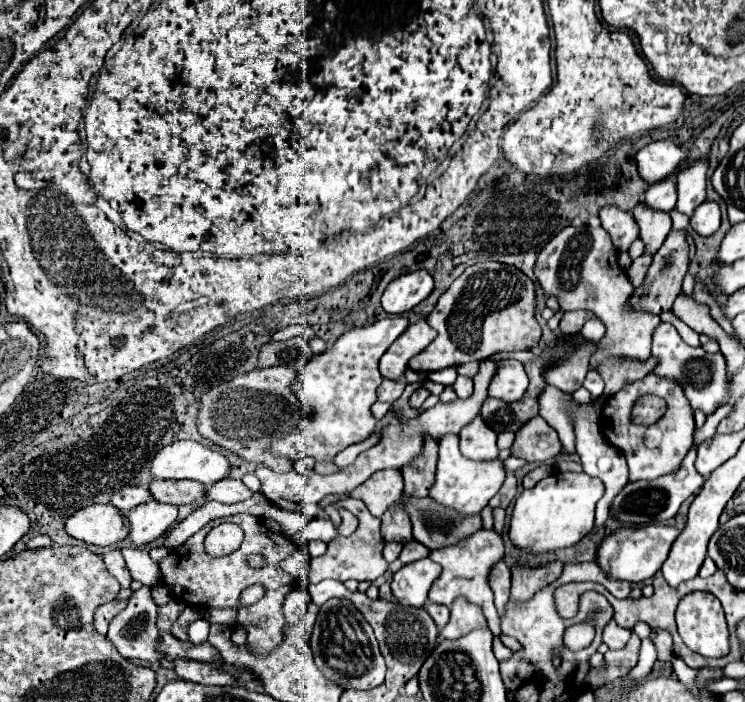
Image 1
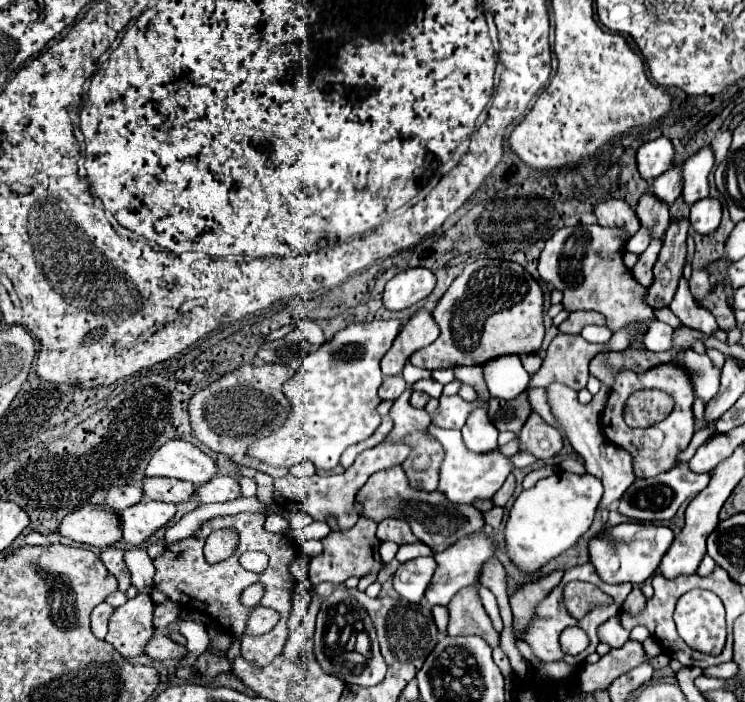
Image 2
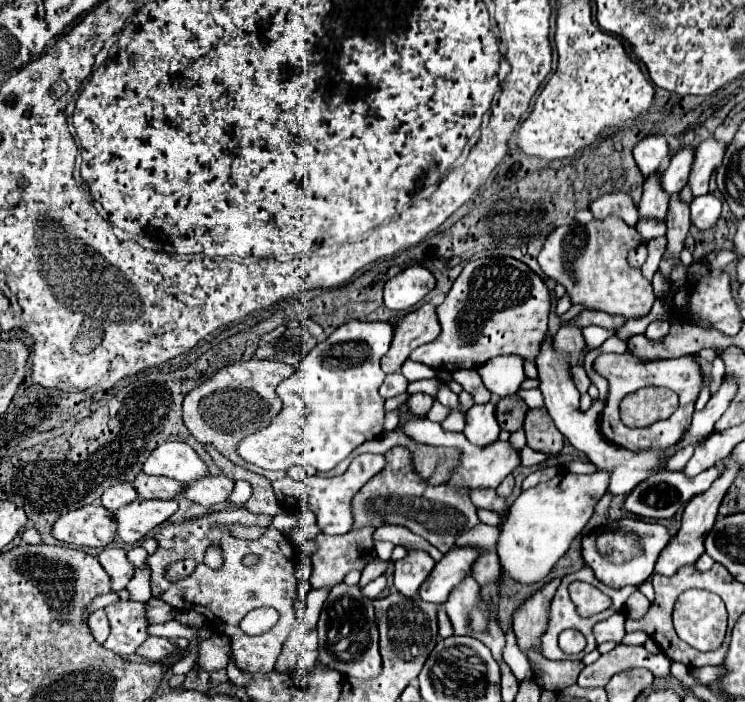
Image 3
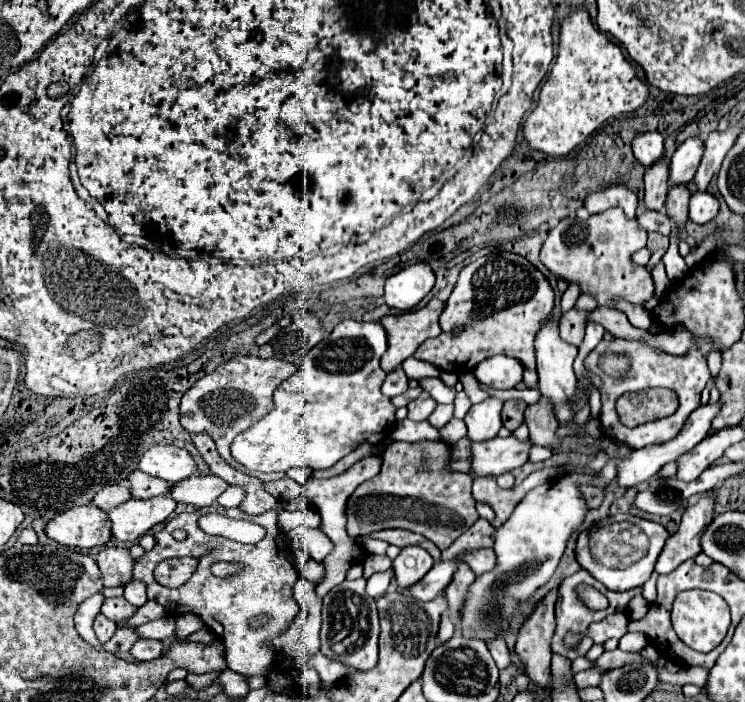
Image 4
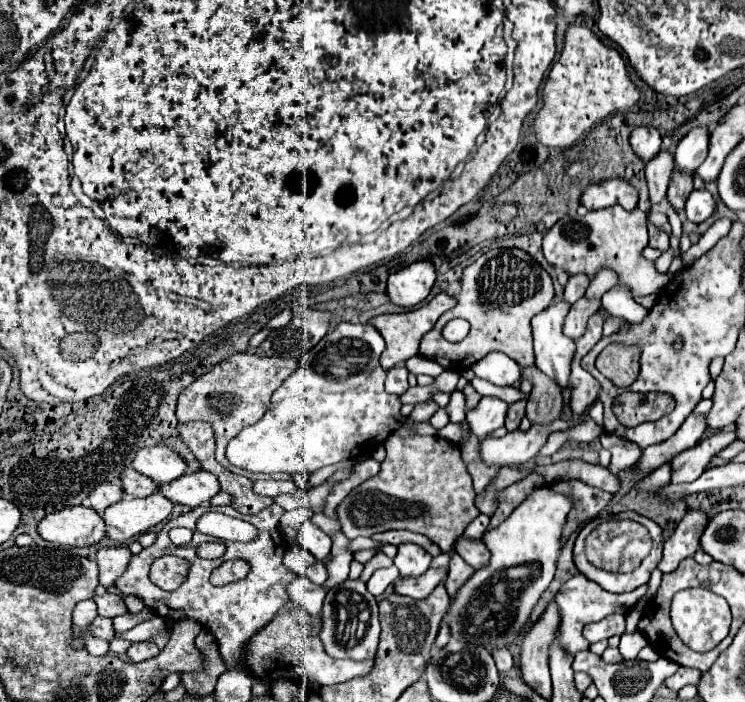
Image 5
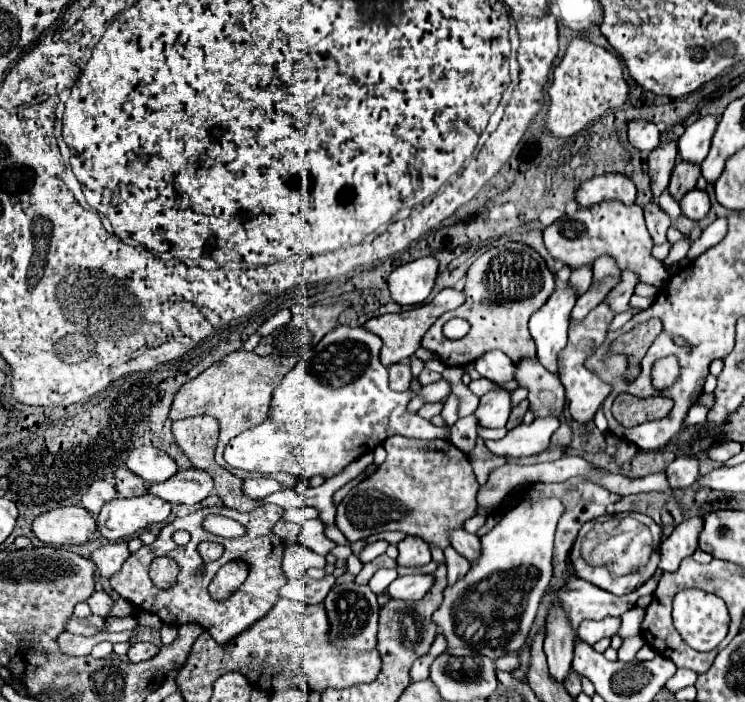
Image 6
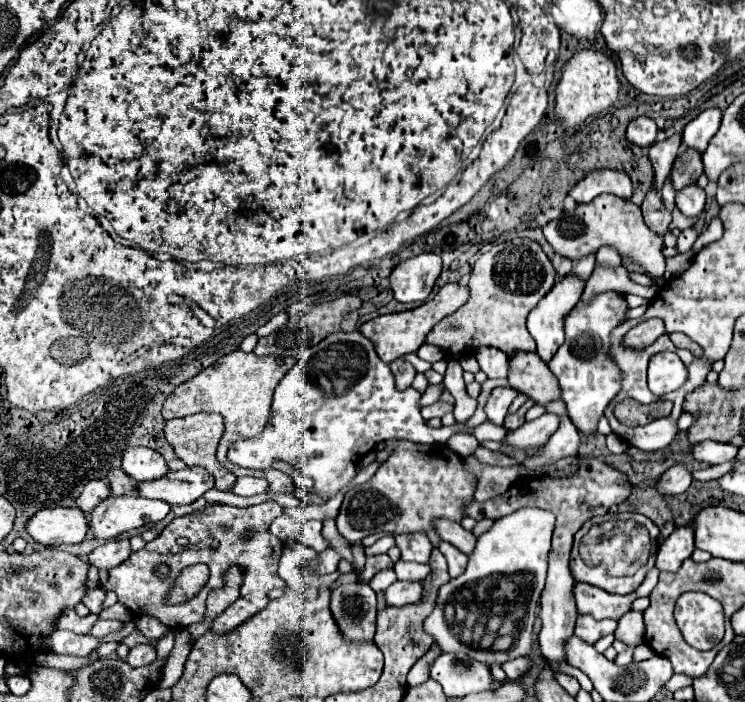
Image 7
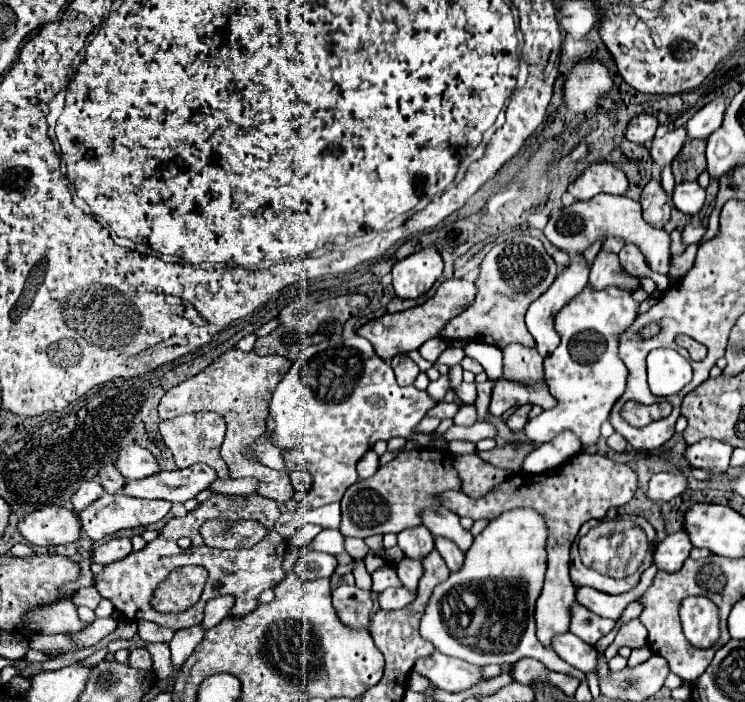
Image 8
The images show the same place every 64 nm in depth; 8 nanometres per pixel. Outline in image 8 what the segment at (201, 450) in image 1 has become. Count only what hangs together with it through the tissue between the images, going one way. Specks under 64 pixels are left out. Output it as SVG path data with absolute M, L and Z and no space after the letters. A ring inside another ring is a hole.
M136 444L120 448L114 466L126 480L138 480L138 478L152 476L152 474L160 472L156 458L146 448L136 446Z

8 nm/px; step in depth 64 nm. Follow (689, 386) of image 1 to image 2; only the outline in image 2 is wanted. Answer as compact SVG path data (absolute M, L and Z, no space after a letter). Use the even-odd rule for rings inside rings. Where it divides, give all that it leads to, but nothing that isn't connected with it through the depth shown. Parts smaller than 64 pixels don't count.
M658 320L650 322L650 326L646 330L646 336L644 336L646 348L652 350L652 352L670 350L672 348L672 332L674 332L674 328L670 328L664 322L658 322ZM686 350L686 352L678 352L676 360L678 364L686 366L692 382L694 382L694 392L698 398L702 400L712 400L718 394L720 388L720 370L716 370L712 366L712 360L706 354L698 354L694 350Z

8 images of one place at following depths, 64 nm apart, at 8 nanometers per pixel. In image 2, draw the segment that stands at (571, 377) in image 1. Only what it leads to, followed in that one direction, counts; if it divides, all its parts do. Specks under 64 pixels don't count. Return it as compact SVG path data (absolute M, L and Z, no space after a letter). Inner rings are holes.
M641 322L620 329L612 335L612 338L604 344L592 344L584 340L580 334L558 334L552 344L548 346L546 350L546 358L542 362L542 368L538 370L538 374L532 376L530 380L530 386L532 388L538 388L538 386L548 386L548 382L562 382L562 384L570 384L570 388L574 390L582 390L589 379L589 363L592 358L603 351L622 351L625 350L629 344L634 333L642 327ZM564 336L564 338L562 338Z

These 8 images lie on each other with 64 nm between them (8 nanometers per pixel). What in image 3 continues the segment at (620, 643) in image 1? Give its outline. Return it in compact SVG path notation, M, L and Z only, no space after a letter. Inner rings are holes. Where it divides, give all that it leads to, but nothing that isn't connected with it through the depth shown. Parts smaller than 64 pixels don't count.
M614 614L614 616L610 616L608 620L598 622L598 624L594 626L594 630L592 630L596 642L602 644L602 642L612 640L612 642L620 644L622 638L624 638L624 634L626 634L626 632L624 632L624 620L626 620L624 614Z

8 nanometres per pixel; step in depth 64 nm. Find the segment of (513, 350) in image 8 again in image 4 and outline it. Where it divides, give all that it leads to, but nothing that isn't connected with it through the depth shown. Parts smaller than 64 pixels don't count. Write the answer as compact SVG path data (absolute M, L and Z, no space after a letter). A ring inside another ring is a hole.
M540 396L538 402L526 408L526 424L530 428L530 440L536 446L552 446L554 450L558 450L558 420L554 416L554 404L548 396Z

